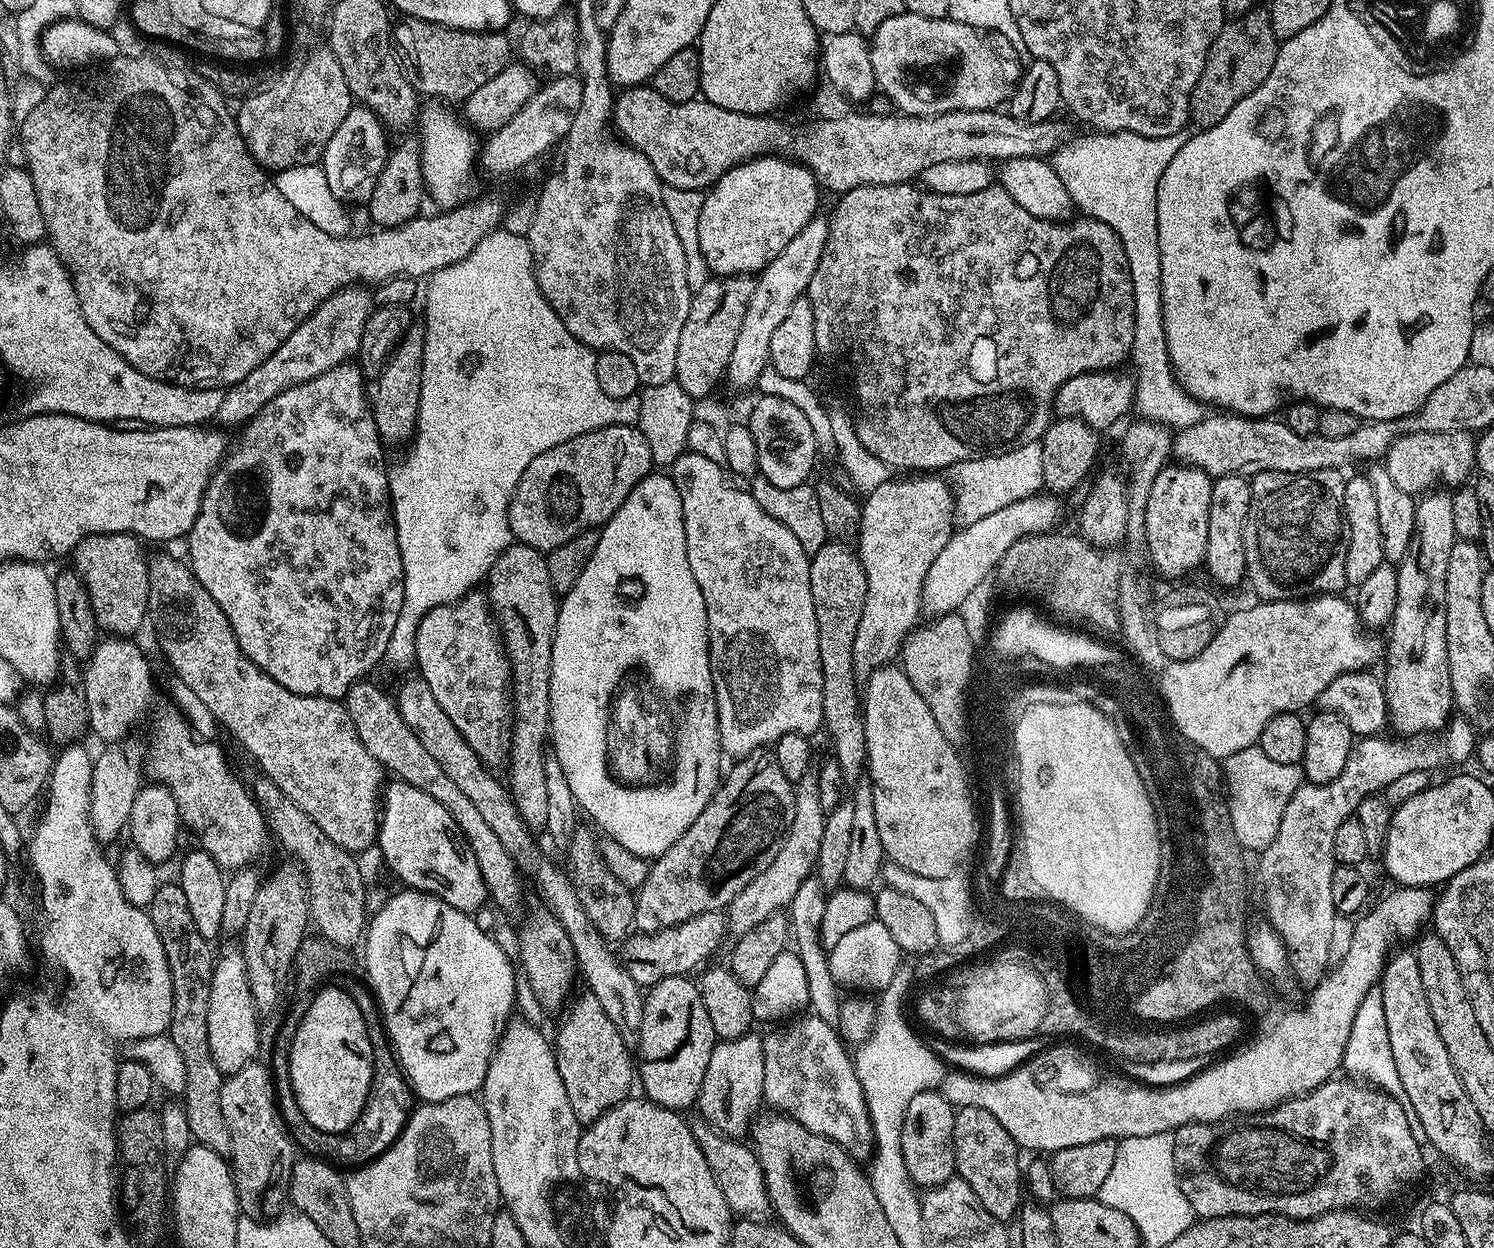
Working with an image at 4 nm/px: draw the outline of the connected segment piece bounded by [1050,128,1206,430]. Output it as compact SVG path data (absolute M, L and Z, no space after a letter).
M1188 128L1178 130L1178 134L1166 134L1166 138L1146 138L1133 132L1105 132L1103 134L1088 134L1069 139L1060 145L1050 157L1050 163L1058 178L1062 178L1062 186L1070 194L1073 205L1080 208L1089 220L1106 222L1114 234L1122 242L1122 250L1126 250L1126 262L1130 266L1130 282L1134 282L1134 342L1130 353L1130 364L1136 367L1135 411L1145 420L1153 420L1165 424L1168 428L1179 430L1189 428L1202 422L1206 408L1201 401L1194 399L1188 391L1176 381L1176 371L1172 368L1170 354L1166 346L1166 330L1162 318L1162 254L1158 250L1158 210L1156 195L1158 182L1162 178L1162 170L1170 166L1174 154L1186 146L1190 132Z

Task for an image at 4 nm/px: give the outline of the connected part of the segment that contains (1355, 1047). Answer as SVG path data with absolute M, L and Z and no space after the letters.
M1378 986L1368 990L1363 1002L1358 1006L1354 1023L1350 1028L1349 1039L1346 1042L1342 1066L1346 1072L1349 1071L1347 1073L1351 1077L1366 1081L1369 1085L1379 1088L1399 1101L1406 1113L1411 1134L1421 1144L1426 1142L1425 1131L1422 1129L1421 1122L1418 1121L1418 1114L1410 1106L1410 1100L1402 1087L1402 1078L1399 1077L1398 1070L1395 1068L1394 1054L1390 1051L1390 1036L1387 1033L1386 1012L1383 1009L1382 994Z

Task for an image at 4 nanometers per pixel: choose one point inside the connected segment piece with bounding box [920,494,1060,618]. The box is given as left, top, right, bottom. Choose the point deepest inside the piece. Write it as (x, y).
(974, 549)

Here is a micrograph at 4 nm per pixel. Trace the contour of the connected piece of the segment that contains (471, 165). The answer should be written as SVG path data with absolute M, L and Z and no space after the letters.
M440 102L429 104L432 105L418 116L419 131L424 131L420 150L420 161L424 163L424 186L437 209L457 208L465 203L464 191L472 180L472 171L478 168L478 136L457 113L456 117L448 109L451 107Z

